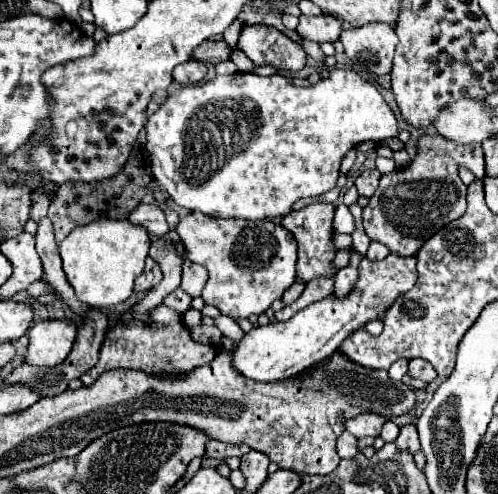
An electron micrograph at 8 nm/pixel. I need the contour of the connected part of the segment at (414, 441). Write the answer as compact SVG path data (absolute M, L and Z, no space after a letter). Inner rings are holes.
M402 425L400 427L400 435L396 439L396 445L400 451L406 451L410 455L420 451L420 439L418 439L418 431L414 425Z

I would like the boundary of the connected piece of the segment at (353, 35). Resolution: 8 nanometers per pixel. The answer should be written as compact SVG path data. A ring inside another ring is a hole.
M366 23L364 27L342 31L340 41L350 61L364 65L376 75L386 75L390 71L394 47L398 45L398 37L392 25Z

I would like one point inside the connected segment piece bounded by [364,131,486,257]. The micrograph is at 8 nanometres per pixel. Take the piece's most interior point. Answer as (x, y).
(410, 205)

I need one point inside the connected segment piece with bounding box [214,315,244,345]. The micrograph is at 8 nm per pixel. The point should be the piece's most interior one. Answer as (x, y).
(229, 327)

